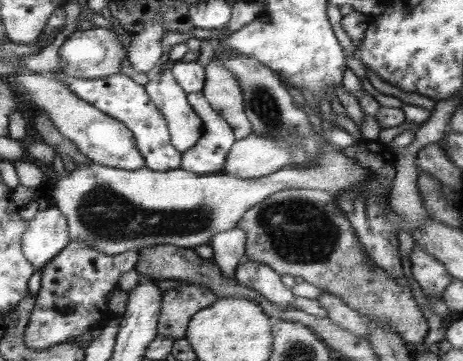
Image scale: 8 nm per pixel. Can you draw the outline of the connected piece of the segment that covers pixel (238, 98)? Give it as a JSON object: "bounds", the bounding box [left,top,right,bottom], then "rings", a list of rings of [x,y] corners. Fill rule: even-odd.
{"bounds":[200,60,252,140],"rings":[[[211,60],[204,67],[204,86],[200,93],[232,127],[236,140],[252,133],[251,123],[244,113],[244,93],[240,83],[235,75],[217,60]]]}

